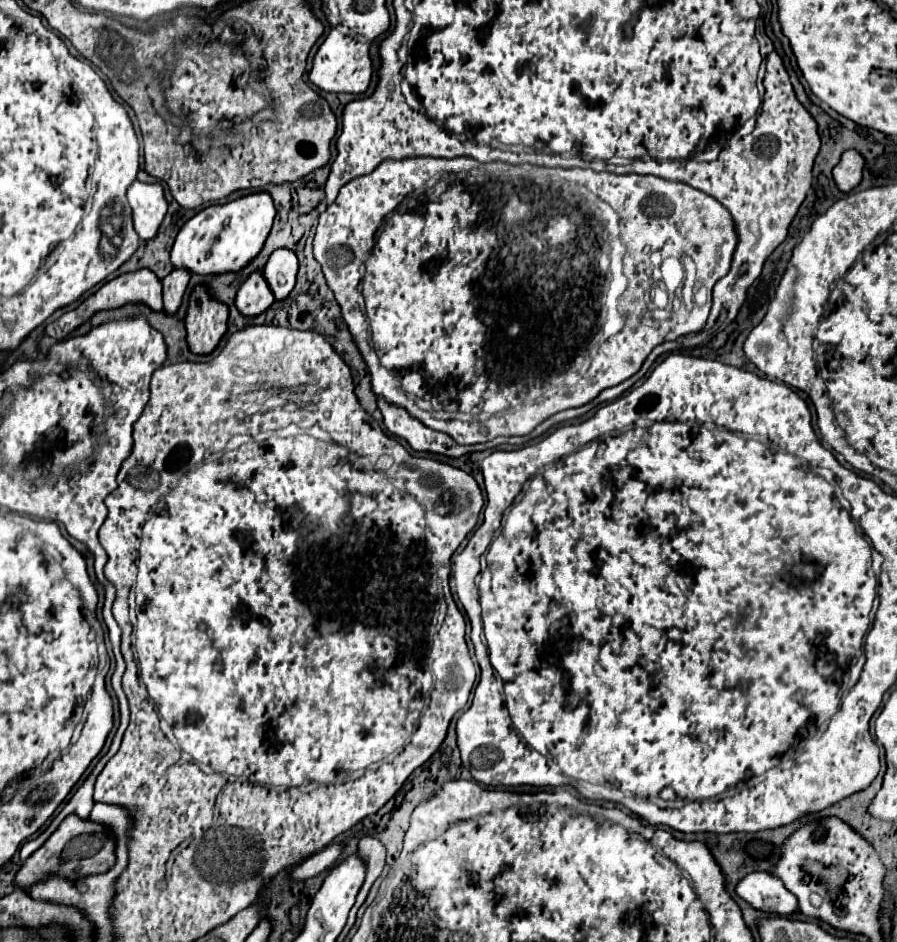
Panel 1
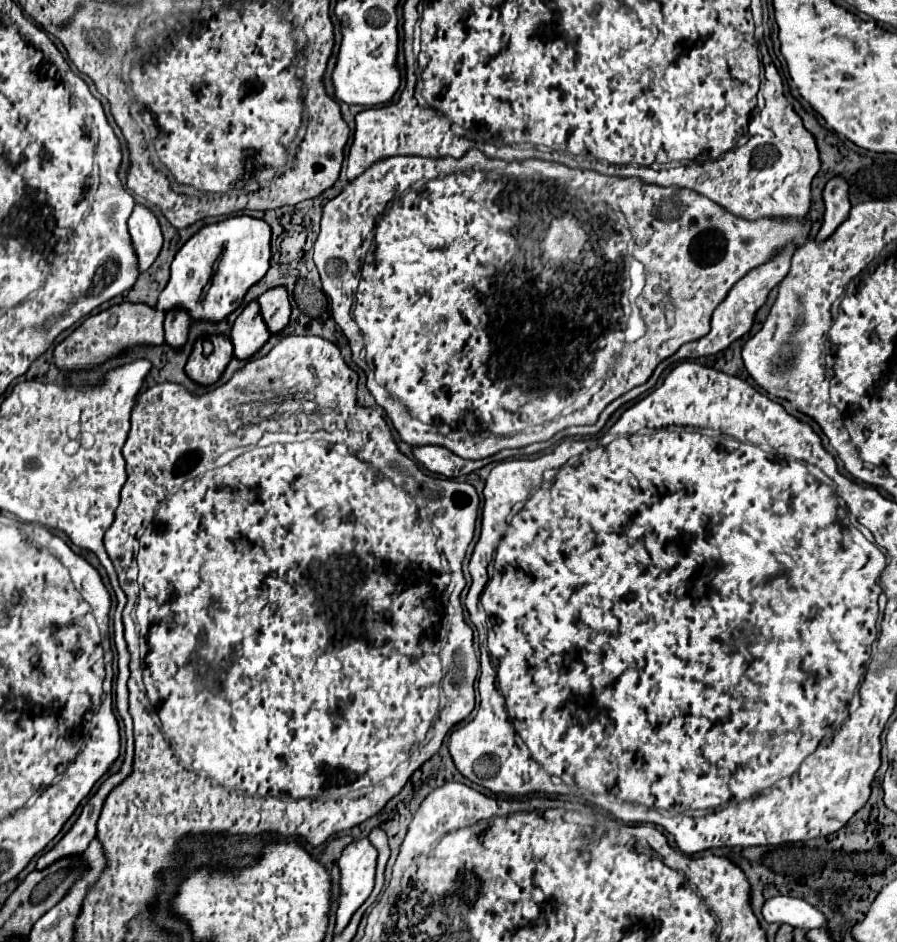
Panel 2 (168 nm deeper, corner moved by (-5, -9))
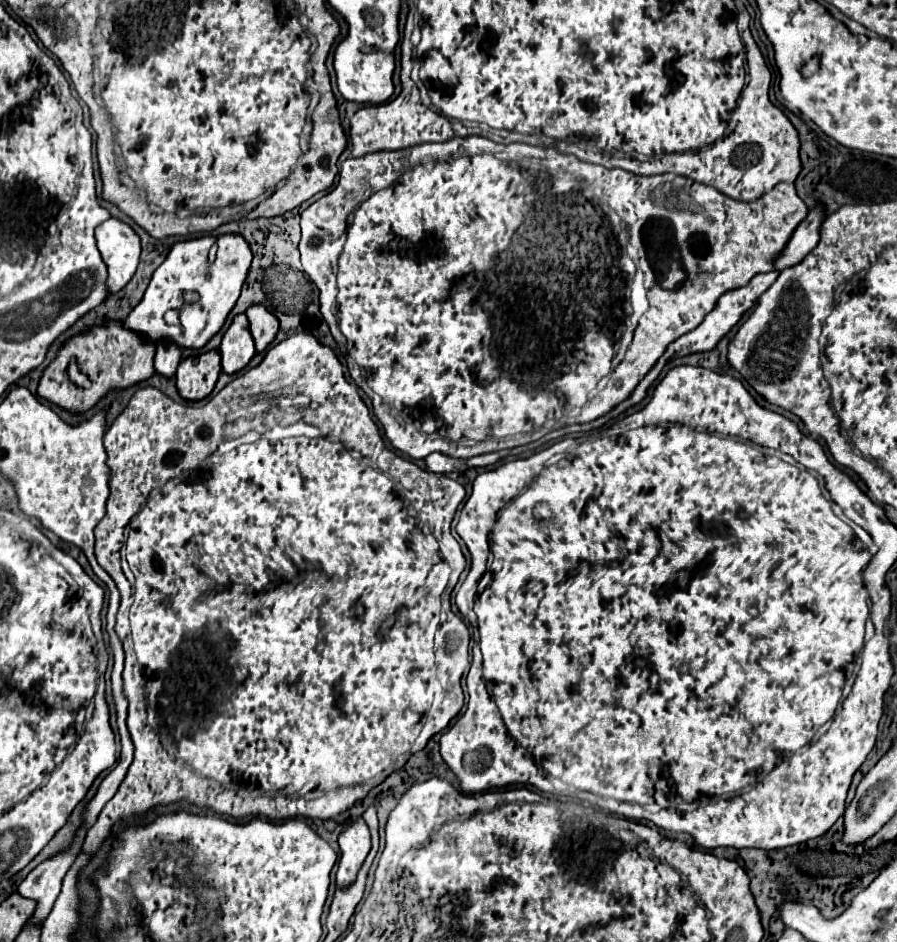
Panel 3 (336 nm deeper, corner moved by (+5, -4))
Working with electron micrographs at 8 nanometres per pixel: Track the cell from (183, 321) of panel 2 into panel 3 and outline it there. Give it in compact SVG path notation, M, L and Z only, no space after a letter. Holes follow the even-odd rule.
M159 341L159 347L155 351L155 373L167 379L173 379L179 361L181 361L179 347Z

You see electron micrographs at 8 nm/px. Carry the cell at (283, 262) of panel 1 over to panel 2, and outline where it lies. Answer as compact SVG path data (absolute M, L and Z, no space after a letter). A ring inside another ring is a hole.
M275 286L267 290L257 298L257 302L261 304L261 314L265 318L265 324L269 326L269 332L275 334L287 326L291 316L291 304L285 286Z

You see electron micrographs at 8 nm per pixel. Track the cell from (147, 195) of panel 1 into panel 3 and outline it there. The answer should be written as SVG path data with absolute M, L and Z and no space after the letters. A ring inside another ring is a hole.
M107 219L99 225L95 239L101 259L107 265L107 291L113 295L131 281L139 265L141 241L129 225L117 219Z

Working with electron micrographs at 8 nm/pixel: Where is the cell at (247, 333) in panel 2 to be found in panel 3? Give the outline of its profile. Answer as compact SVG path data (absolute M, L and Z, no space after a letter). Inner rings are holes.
M237 315L229 325L229 329L225 331L219 355L221 355L221 369L227 375L239 373L253 359L255 343L251 341L245 315Z

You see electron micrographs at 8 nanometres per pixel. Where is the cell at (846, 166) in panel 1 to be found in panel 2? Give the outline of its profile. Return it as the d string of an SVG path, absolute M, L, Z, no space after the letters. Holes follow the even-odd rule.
M835 176L833 180L829 180L823 190L823 200L825 200L825 220L815 240L827 238L849 216L851 202L849 202L847 180L841 176Z

